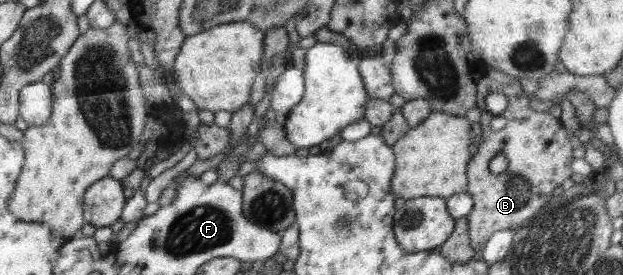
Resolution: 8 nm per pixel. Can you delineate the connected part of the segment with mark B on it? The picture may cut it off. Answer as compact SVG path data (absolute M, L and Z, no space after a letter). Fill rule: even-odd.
M496 69L488 72L478 81L476 107L480 109L480 128L482 133L478 150L467 164L467 186L464 192L470 194L473 209L465 216L469 222L468 235L475 251L484 249L490 236L498 230L514 229L540 212L555 188L572 176L570 163L574 159L574 146L566 130L560 125L559 118L548 111L537 112L530 107L530 97L522 90L518 79ZM488 94L505 94L508 106L496 118L504 118L504 128L492 131L495 115L486 110L484 100ZM497 154L504 154L508 168L500 174L492 174L488 169L490 160Z

